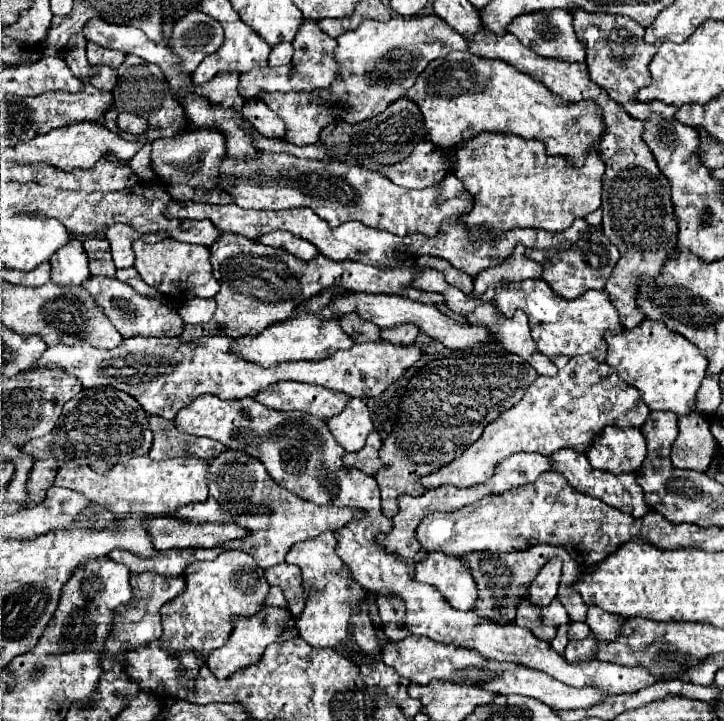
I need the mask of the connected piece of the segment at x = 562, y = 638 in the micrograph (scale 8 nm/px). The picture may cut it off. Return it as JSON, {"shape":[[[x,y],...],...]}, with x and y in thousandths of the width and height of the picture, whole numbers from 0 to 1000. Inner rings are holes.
{"shape":[[[773,868],[771,871],[771,879],[768,879],[768,885],[760,890],[760,896],[776,910],[779,907],[779,899],[782,899],[782,893],[785,893],[785,885],[782,885],[782,871],[785,868]]]}

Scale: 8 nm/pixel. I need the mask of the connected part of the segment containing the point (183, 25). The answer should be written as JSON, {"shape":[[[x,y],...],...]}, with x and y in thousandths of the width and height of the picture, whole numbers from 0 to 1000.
{"shape":[[[260,17],[240,36],[235,67],[251,80],[254,100],[265,103],[273,89],[309,58],[309,39],[282,17]]]}

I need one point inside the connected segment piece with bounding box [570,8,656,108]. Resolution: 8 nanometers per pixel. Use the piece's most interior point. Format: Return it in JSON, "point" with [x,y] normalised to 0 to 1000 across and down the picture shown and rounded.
{"point":[852,78]}

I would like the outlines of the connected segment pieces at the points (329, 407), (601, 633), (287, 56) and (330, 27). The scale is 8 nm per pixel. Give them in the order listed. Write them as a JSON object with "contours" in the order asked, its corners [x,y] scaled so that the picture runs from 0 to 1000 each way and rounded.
{"contours":[[[[384,530],[367,541],[359,541],[351,552],[370,566],[417,569],[442,583],[470,574],[483,558],[483,549],[475,544],[417,530]]],[[[815,840],[812,854],[809,854],[809,865],[815,868],[818,882],[823,888],[845,890],[845,888],[851,888],[851,882],[856,882],[856,871],[862,868],[862,857],[856,857],[851,852],[831,849],[826,840]]],[[[390,58],[390,61],[381,61],[373,72],[373,92],[381,94],[381,92],[390,92],[390,89],[398,89],[403,83],[403,61],[401,58]]],[[[456,25],[442,28],[442,39],[445,39],[448,44],[453,44],[459,53],[464,53],[464,50],[470,50],[470,47],[475,44],[475,39],[472,39],[470,28],[456,28]]]]}

